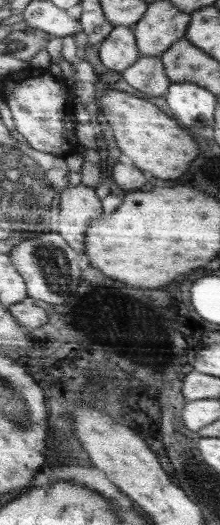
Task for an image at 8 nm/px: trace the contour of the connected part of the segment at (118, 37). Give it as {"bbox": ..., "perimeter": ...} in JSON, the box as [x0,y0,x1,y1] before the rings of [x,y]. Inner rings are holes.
{"bbox":[97,26,141,72],"perimeter":[[[115,26],[109,38],[100,43],[97,54],[100,61],[116,72],[125,71],[141,58],[137,37],[130,26]]]}

